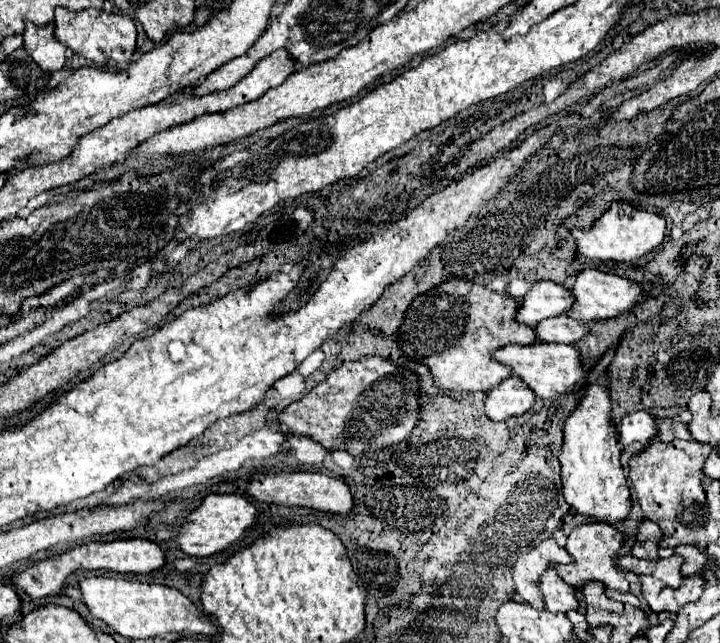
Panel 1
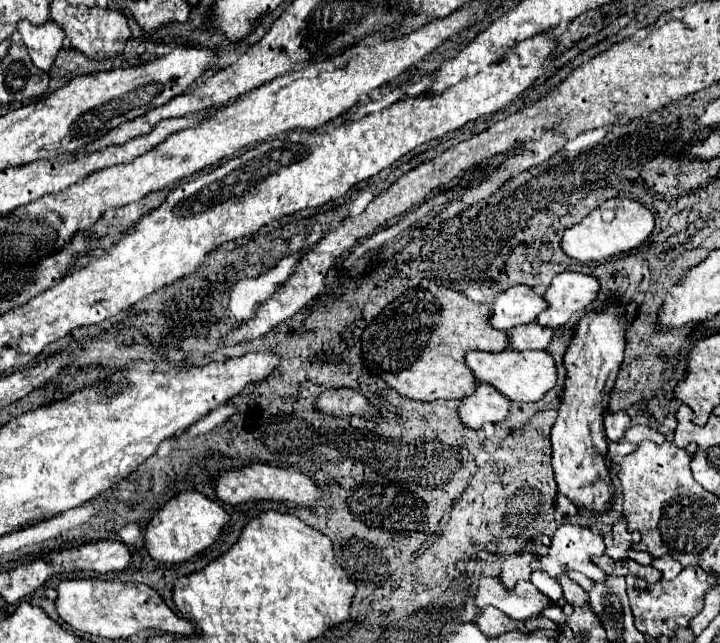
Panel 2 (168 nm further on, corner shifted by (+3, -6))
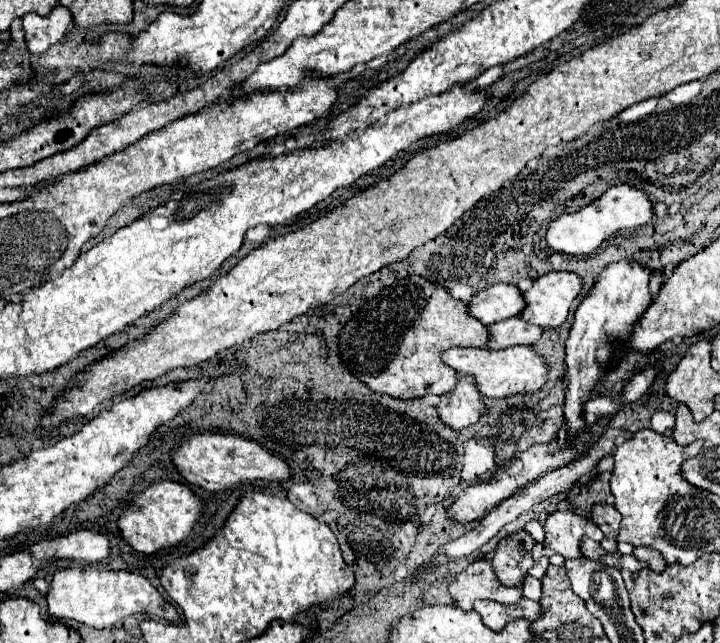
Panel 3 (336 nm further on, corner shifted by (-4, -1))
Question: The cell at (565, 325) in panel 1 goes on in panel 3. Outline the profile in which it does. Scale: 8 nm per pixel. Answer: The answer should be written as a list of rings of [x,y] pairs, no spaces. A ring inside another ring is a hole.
[[[521,316],[491,324],[487,326],[487,330],[489,330],[489,342],[485,348],[491,348],[491,350],[501,350],[517,344],[531,346],[541,338],[541,332],[543,332],[539,326],[533,326],[521,320]]]

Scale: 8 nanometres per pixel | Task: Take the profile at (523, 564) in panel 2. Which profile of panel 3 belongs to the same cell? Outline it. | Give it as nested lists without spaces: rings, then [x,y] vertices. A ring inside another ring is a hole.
[[[519,532],[515,536],[517,538],[513,538],[513,534],[511,534],[503,540],[499,540],[499,544],[493,552],[493,558],[491,558],[495,576],[503,586],[519,586],[523,576],[527,574],[527,570],[533,564],[531,536],[527,532]]]

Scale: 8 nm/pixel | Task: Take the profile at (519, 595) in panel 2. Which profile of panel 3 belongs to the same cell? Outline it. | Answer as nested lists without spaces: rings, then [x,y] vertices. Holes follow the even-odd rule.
[[[485,558],[471,562],[463,572],[455,574],[455,580],[449,584],[449,594],[461,610],[471,610],[473,602],[479,598],[501,604],[517,604],[517,600],[521,600],[521,588],[501,586],[493,574],[491,562]]]

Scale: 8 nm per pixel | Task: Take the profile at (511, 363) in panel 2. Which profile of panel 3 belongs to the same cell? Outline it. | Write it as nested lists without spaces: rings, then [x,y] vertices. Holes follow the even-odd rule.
[[[513,346],[503,350],[487,348],[449,348],[441,354],[441,360],[459,374],[469,374],[477,380],[477,388],[485,398],[505,398],[511,394],[537,392],[547,382],[549,366],[545,358],[533,352],[531,346]]]

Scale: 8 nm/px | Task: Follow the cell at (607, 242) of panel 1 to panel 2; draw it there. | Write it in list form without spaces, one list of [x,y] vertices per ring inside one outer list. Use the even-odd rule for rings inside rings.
[[[614,197],[604,201],[598,209],[594,209],[588,217],[584,217],[578,225],[564,231],[562,249],[578,261],[602,261],[620,253],[628,253],[640,247],[650,233],[654,231],[654,215],[638,201],[628,197]]]

